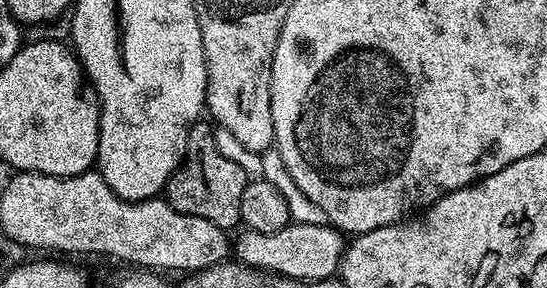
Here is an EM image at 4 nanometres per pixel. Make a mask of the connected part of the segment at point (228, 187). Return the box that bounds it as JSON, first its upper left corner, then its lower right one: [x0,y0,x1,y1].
[166,119,249,231]

